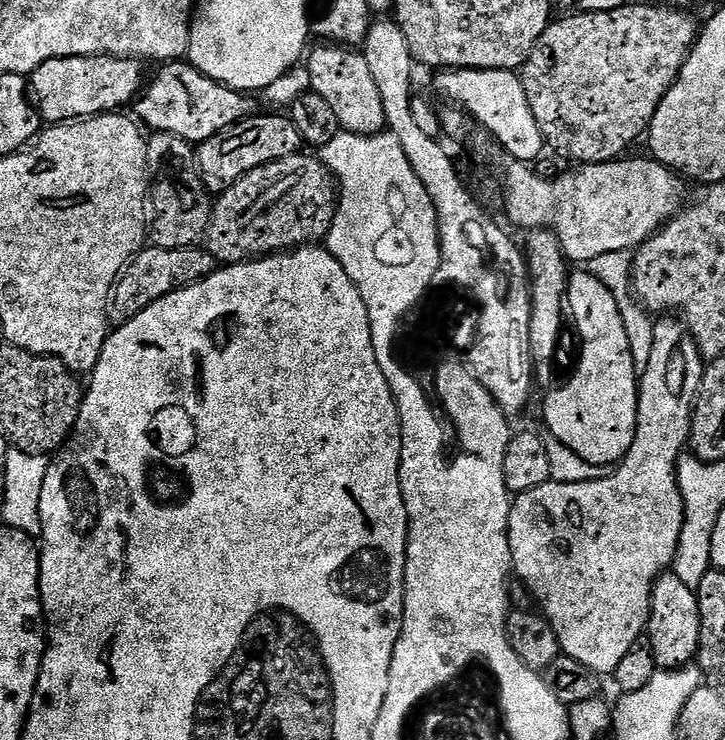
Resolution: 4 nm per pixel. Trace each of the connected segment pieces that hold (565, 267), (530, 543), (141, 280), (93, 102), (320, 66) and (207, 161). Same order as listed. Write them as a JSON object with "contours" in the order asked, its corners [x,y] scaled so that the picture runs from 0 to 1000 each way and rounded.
{"contours":[[[[742,308],[727,315],[726,350],[734,391],[734,428],[731,430],[731,468],[734,495],[741,520],[763,518],[761,496],[767,492],[767,474],[772,470],[772,447],[781,438],[781,407],[786,357],[778,345],[770,322],[754,308]]],[[[916,430],[903,436],[902,470],[897,480],[894,497],[881,512],[883,542],[880,543],[880,570],[877,572],[877,591],[865,616],[855,623],[852,631],[836,646],[819,651],[757,651],[742,657],[730,665],[716,666],[705,677],[701,689],[701,736],[706,750],[709,778],[721,793],[727,795],[732,809],[746,816],[750,836],[764,846],[764,857],[770,857],[772,880],[779,886],[803,895],[803,900],[814,900],[814,905],[829,911],[848,909],[852,895],[869,884],[869,878],[890,858],[894,835],[899,830],[899,793],[928,766],[932,745],[937,742],[938,723],[943,708],[943,673],[937,659],[934,627],[941,612],[950,604],[954,592],[954,561],[960,553],[960,539],[968,522],[968,511],[974,496],[972,482],[966,480],[966,469],[949,446],[948,436],[932,430]]],[[[200,334],[182,350],[182,355],[171,365],[170,373],[160,381],[157,399],[152,407],[152,432],[164,441],[190,430],[196,419],[201,419],[212,408],[218,408],[229,397],[243,395],[247,389],[261,389],[263,384],[283,378],[299,366],[301,354],[287,341],[286,334],[269,335],[218,335]]],[[[92,76],[58,84],[41,104],[41,124],[68,169],[160,154],[183,139],[200,118],[194,82],[181,76]]],[[[455,58],[441,64],[447,65],[432,64],[422,76],[430,124],[443,128],[461,149],[473,177],[495,184],[526,182],[535,173],[532,143],[527,138],[521,111],[516,111],[516,99],[510,95],[501,69]]],[[[354,154],[342,158],[341,162],[332,162],[308,186],[287,189],[283,195],[274,196],[269,201],[270,226],[288,255],[298,257],[305,250],[317,250],[353,227],[377,222],[385,216],[393,216],[415,204],[417,188],[411,170],[404,165],[401,155],[370,155],[375,157]]]]}

